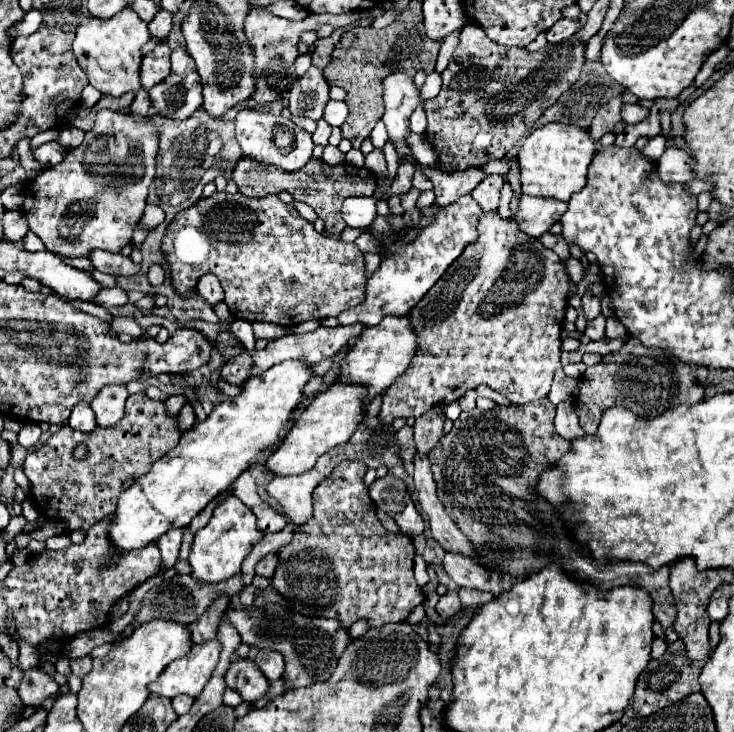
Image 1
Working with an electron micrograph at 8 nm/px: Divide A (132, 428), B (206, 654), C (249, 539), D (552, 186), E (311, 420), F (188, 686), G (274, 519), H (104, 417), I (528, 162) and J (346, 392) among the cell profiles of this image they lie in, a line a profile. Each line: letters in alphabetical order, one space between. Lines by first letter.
A
B F
C
D I
E J
G
H

